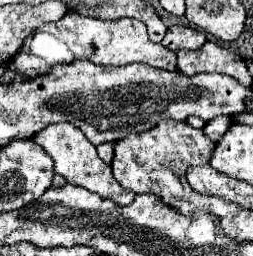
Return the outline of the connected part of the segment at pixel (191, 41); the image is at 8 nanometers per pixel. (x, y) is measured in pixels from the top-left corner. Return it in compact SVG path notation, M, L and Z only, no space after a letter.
M171 26L165 34L165 38L161 40L161 44L169 50L179 50L179 48L187 48L187 50L197 50L205 44L205 34L189 28L189 26Z

